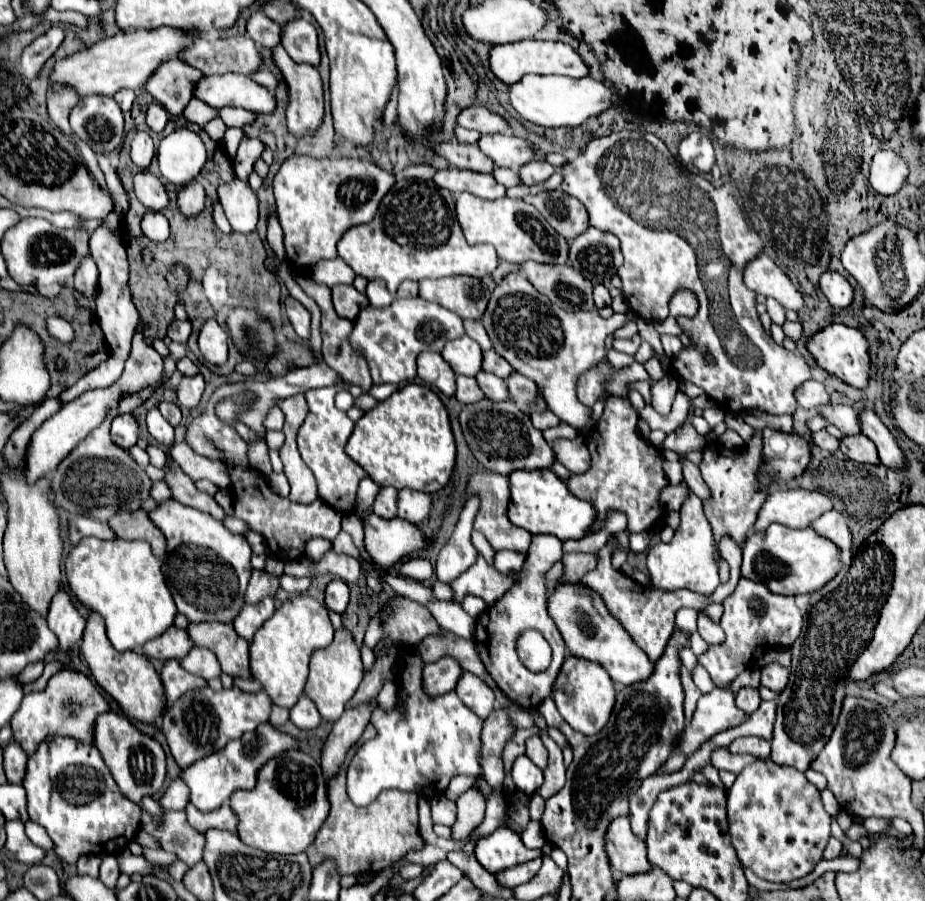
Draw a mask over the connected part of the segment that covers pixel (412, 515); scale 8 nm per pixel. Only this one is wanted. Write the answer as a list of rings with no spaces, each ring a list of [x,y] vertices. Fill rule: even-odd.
[[[400,490],[398,494],[398,516],[406,518],[408,522],[422,522],[430,516],[432,512],[432,496],[426,492],[416,492],[416,490]]]

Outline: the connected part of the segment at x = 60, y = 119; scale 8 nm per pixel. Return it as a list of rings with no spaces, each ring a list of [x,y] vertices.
[[[56,84],[48,88],[48,114],[52,122],[66,134],[72,134],[70,124],[68,124],[68,114],[78,100],[80,100],[80,94],[70,86]]]

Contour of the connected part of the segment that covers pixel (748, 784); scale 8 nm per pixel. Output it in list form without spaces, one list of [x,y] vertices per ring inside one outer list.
[[[770,758],[746,766],[728,792],[728,830],[732,836],[732,846],[736,848],[740,862],[758,878],[768,882],[786,884],[808,876],[822,860],[822,852],[830,838],[830,822],[832,818],[824,810],[816,786],[812,786],[800,770],[794,770],[792,766],[780,766]]]

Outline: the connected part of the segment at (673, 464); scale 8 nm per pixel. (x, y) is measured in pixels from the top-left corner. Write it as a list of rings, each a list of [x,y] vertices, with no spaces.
[[[666,452],[664,454],[664,470],[672,484],[678,484],[682,480],[682,454],[678,452]]]

